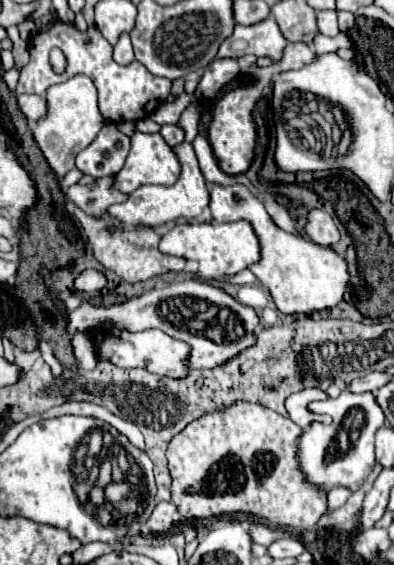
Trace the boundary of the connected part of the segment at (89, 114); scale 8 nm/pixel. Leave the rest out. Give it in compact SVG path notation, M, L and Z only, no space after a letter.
M73 75L71 79L49 87L45 99L47 99L49 113L41 121L37 121L37 125L33 129L33 137L35 137L37 145L41 147L49 167L61 179L67 175L67 171L71 171L75 167L73 161L75 161L77 153L81 149L85 149L97 137L97 133L103 129L105 119L101 117L101 111L97 105L97 89L87 75Z

